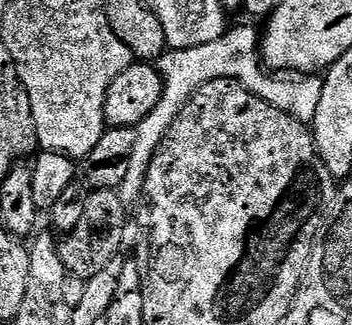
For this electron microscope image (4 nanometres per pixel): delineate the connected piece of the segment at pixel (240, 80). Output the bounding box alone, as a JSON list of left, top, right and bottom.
[119,25,323,204]

